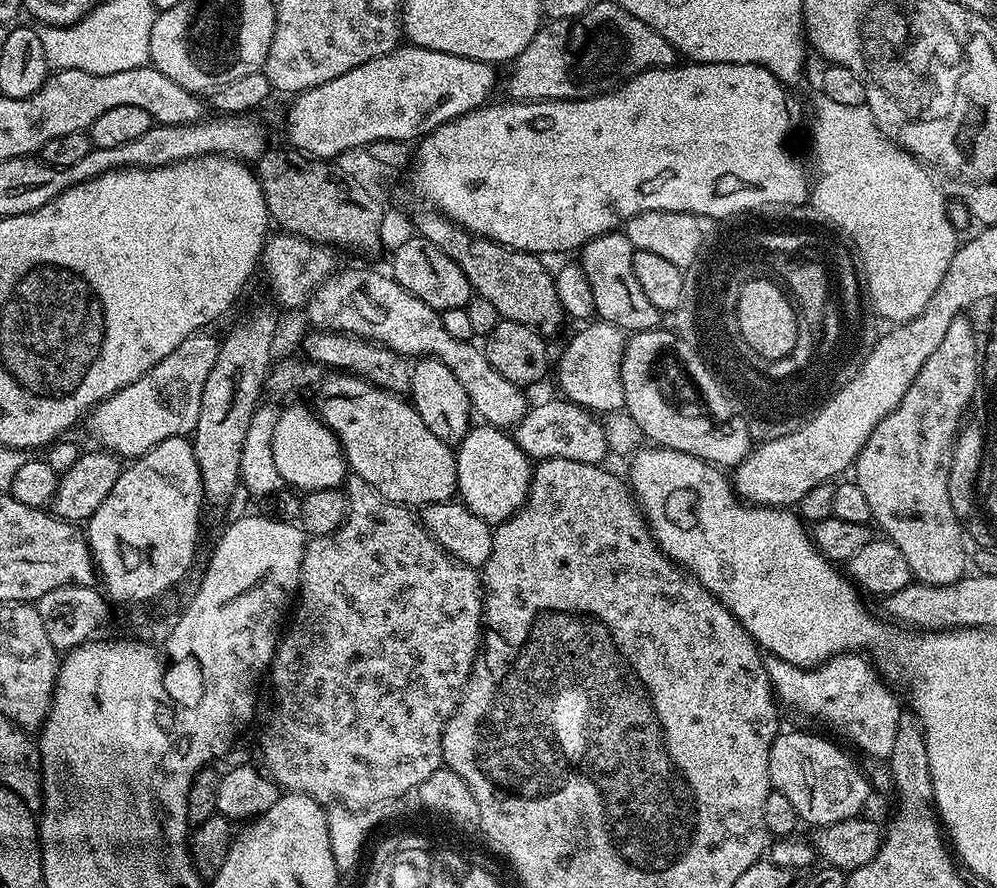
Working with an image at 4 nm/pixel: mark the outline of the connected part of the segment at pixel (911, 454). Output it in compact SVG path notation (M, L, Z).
M964 318L954 319L938 348L930 354L930 358L926 358L926 362L922 362L922 368L910 382L896 409L878 422L854 461L854 482L866 497L871 519L880 523L884 531L881 533L896 544L908 563L911 575L921 584L952 584L966 572L960 524L948 502L947 482L953 441L962 427L960 418L976 392L976 379L979 376L976 336Z

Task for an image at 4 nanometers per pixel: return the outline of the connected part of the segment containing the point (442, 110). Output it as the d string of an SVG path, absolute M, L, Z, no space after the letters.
M397 46L394 51L382 54L378 58L374 58L370 62L362 62L362 66L354 66L354 70L346 70L346 74L342 74L338 78L330 78L330 82L326 82L322 86L314 86L308 88L305 92L299 93L295 97L296 100L288 108L288 117L284 120L284 132L288 135L287 143L297 150L303 150L307 155L318 160L332 160L336 155L346 154L352 148L362 148L371 146L379 142L379 140L406 140L409 142L419 141L421 138L433 132L438 126L442 126L446 122L456 120L459 116L464 116L468 112L472 112L476 108L482 108L489 103L492 91L496 88L496 72L497 65L490 62L482 62L474 58L462 58L458 54L446 54L438 50L430 50L429 48L417 48L415 46Z

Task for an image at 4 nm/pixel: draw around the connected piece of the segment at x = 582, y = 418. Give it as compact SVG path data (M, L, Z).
M563 398L533 403L516 425L514 439L518 447L536 462L550 458L570 458L574 462L600 464L603 456L610 452L603 423L587 408L571 404Z

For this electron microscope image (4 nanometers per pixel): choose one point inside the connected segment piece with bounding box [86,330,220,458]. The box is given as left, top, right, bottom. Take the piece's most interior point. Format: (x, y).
(164, 403)

